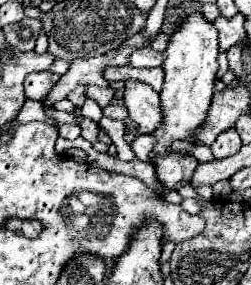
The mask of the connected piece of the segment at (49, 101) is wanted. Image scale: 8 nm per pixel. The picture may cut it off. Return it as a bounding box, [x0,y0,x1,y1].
[43,49,133,107]

